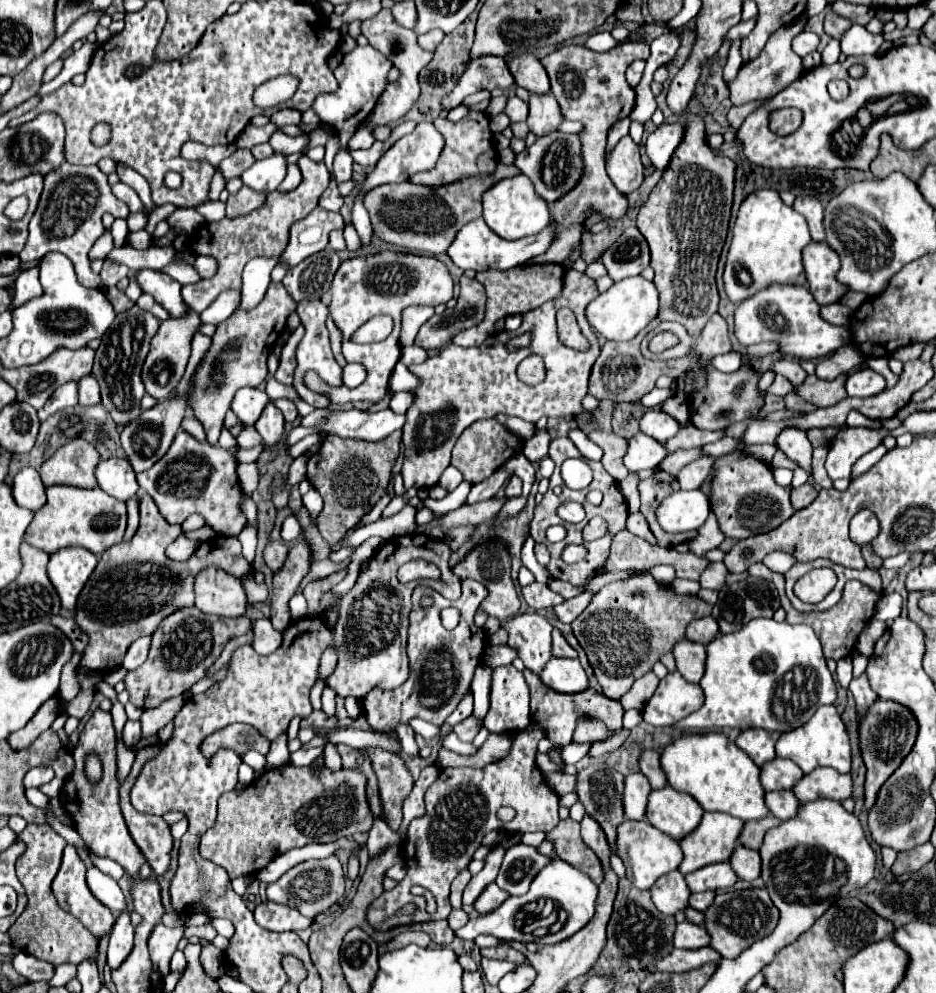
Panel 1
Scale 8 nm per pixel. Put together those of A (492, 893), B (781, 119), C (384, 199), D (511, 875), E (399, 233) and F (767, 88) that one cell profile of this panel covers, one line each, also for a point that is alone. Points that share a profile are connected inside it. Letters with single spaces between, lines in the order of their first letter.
A
B
C E
D
F

